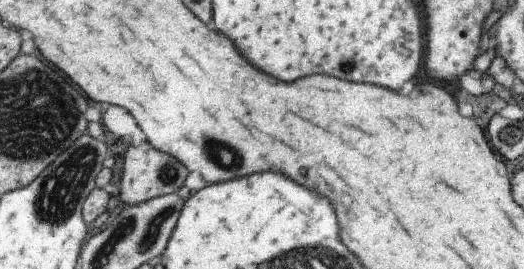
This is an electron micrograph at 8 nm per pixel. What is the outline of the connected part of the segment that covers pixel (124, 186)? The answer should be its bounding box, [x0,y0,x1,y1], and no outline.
[118,142,189,206]

